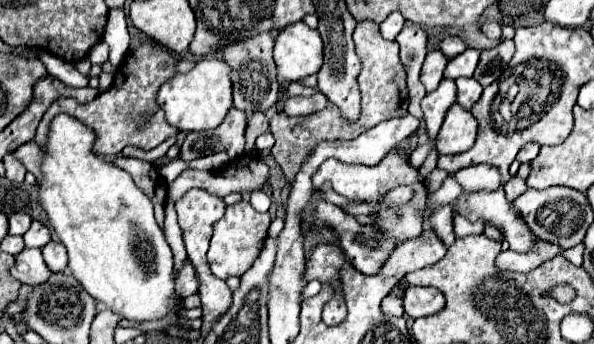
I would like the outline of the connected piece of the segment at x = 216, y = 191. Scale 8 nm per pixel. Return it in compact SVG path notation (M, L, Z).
M240 160L236 172L234 166L236 162L222 172L184 170L170 186L172 200L182 198L190 188L202 188L218 198L224 198L230 192L250 192L254 188L262 188L266 182L268 166L262 160Z

